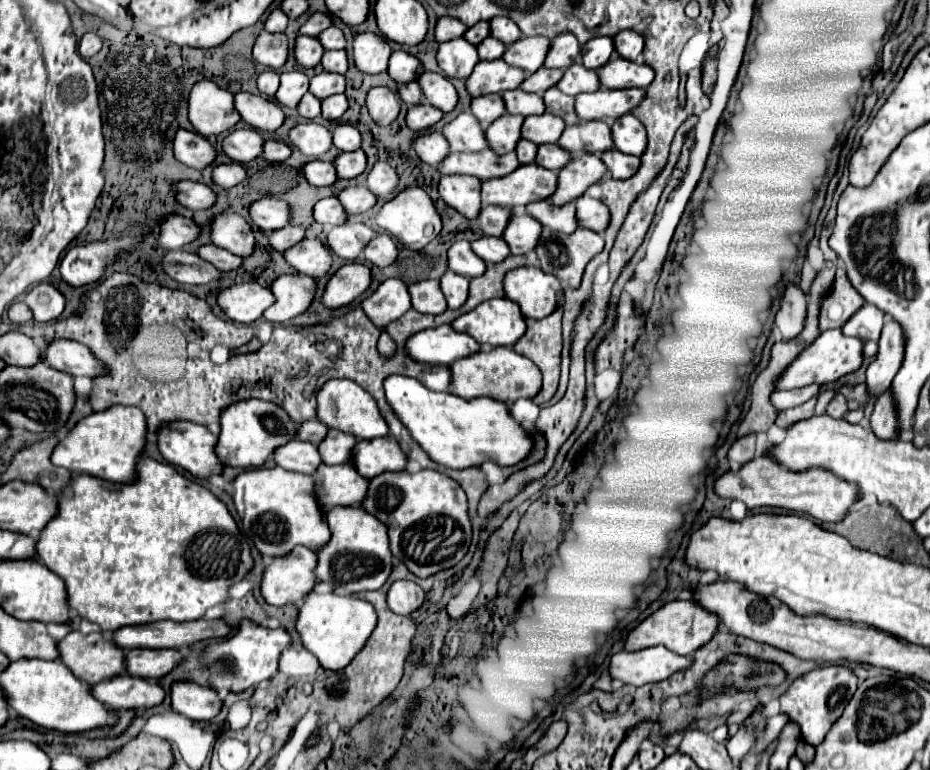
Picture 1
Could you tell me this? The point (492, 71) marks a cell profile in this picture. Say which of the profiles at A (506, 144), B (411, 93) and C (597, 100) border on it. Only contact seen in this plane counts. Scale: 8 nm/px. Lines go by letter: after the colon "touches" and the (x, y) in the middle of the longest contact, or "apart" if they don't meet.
A: apart
B: apart
C: apart

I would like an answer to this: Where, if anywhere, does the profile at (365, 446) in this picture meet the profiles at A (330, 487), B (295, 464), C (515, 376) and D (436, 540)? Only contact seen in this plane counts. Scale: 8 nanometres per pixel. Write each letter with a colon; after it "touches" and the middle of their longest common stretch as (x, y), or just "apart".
A: touches (358, 471)
B: apart
C: apart
D: touches (386, 471)

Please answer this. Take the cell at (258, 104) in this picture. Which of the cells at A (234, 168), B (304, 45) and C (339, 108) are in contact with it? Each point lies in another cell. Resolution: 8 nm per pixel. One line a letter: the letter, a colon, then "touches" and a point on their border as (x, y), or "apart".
A: apart
B: apart
C: apart

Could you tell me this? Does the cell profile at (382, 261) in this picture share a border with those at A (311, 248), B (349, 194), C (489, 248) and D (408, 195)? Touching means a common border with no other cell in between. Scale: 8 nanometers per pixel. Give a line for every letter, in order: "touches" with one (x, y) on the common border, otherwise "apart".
A: apart
B: apart
C: apart
D: touches (390, 236)

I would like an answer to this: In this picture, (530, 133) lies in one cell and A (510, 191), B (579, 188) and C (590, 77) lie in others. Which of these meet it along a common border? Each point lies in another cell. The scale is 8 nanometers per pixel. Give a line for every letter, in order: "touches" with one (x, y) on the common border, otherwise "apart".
A: apart
B: apart
C: apart

